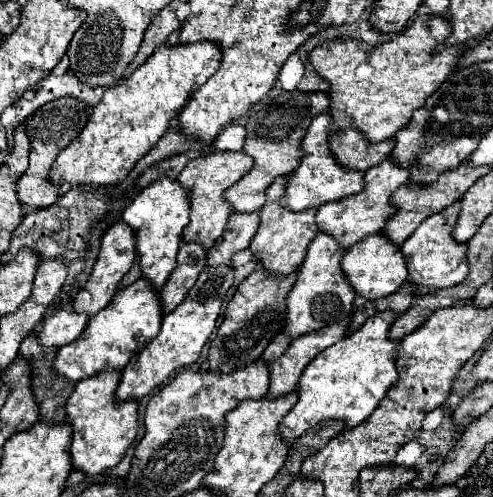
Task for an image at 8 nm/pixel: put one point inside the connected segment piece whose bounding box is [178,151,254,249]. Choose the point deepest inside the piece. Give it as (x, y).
(209, 175)

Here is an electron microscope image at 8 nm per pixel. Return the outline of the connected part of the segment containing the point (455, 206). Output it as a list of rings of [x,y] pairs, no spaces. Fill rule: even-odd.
[[[460,201],[452,203],[450,207],[442,209],[440,213],[428,217],[402,245],[402,253],[408,265],[410,283],[414,287],[430,287],[430,289],[442,289],[442,287],[454,287],[462,283],[468,275],[468,261],[466,261],[466,243],[458,243],[454,239],[454,223],[458,221]]]

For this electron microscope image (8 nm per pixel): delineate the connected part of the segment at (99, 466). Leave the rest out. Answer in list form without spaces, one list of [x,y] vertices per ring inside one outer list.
[[[100,371],[90,379],[82,379],[76,383],[66,405],[66,421],[74,429],[70,449],[72,463],[74,469],[84,471],[86,477],[98,475],[102,469],[116,465],[138,433],[138,403],[134,403],[134,399],[130,399],[130,403],[122,403],[122,407],[114,403],[118,379],[122,379],[120,371]]]

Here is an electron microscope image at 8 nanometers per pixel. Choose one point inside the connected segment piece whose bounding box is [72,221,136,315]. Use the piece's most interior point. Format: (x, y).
(117, 254)

